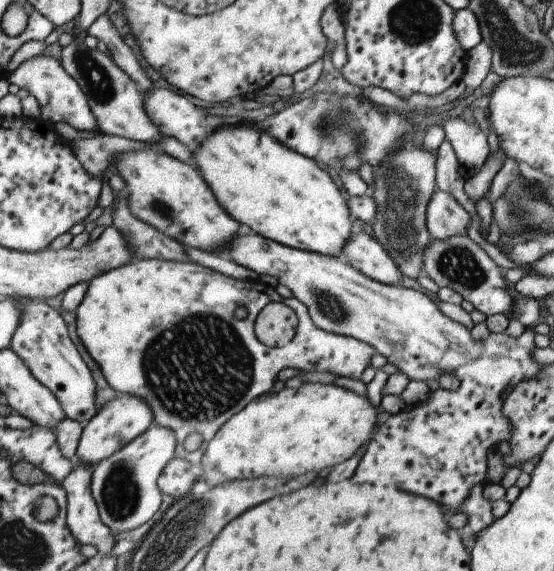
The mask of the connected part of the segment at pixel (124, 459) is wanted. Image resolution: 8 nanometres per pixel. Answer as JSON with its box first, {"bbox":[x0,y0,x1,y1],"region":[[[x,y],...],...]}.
{"bbox":[89,425,175,532],"region":[[[151,425],[131,443],[93,466],[89,493],[98,507],[99,520],[112,532],[131,531],[147,523],[161,505],[156,482],[161,471],[174,457],[175,435],[167,427]]]}

